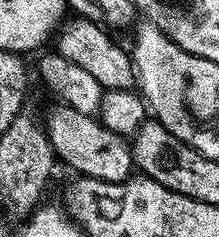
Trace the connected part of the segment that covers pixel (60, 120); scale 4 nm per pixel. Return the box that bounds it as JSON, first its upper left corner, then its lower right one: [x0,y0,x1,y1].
[44,103,135,181]

